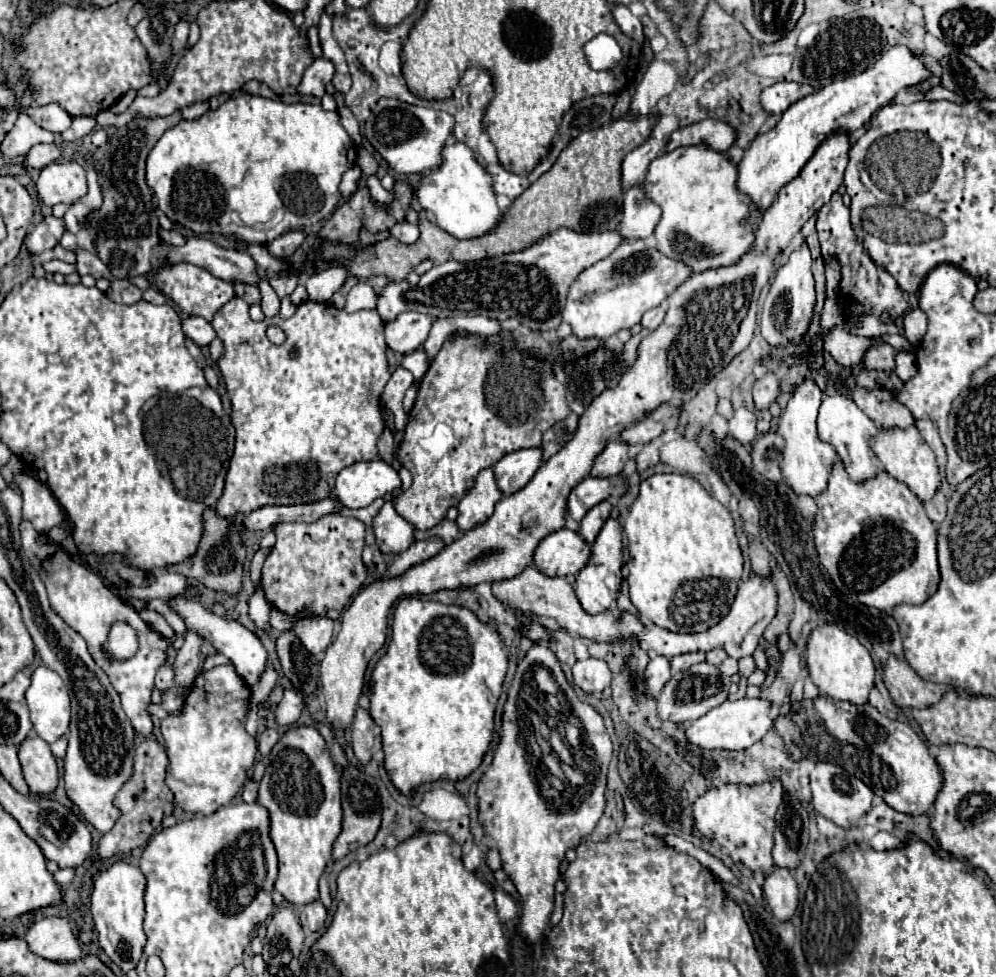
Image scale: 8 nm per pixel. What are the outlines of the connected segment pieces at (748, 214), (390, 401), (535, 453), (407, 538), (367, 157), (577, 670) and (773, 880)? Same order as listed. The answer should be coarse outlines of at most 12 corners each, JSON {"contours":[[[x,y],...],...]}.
{"contours":[[[706,142],[656,158],[658,250],[698,274],[738,262],[762,210]],[[396,368],[388,380],[382,406],[394,414],[396,430],[404,430],[402,408],[406,390],[414,384],[408,370]],[[542,450],[506,454],[494,466],[508,496],[524,488],[540,466]],[[384,502],[372,522],[376,546],[398,554],[414,526]],[[358,148],[356,164],[366,176],[376,174],[374,154]],[[588,658],[572,668],[574,682],[588,694],[610,686],[604,660]],[[776,866],[762,890],[778,920],[790,920],[798,904],[792,872]]]}

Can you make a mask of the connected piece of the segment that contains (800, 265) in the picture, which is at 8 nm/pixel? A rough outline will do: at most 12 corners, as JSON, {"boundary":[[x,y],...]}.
{"boundary":[[806,244],[778,268],[762,336],[772,348],[800,344],[816,292]]}

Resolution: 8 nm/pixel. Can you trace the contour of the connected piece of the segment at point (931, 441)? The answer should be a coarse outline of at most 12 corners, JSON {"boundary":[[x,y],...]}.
{"boundary":[[918,420],[916,428],[926,444],[934,450],[940,470],[946,454],[936,422]]}

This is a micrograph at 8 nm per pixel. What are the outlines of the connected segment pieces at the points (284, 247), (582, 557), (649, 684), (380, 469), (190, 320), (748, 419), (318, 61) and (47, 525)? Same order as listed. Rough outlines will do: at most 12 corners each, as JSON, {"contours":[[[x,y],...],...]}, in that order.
{"contours":[[[300,230],[286,232],[268,244],[274,258],[288,258],[304,242]],[[562,528],[538,544],[534,564],[548,576],[578,574],[590,550]],[[654,656],[646,668],[650,696],[670,680],[670,660]],[[382,458],[344,468],[334,496],[366,508],[392,494],[398,472]],[[200,316],[182,318],[182,332],[200,348],[216,332]],[[738,408],[730,420],[734,438],[744,446],[758,438],[756,416]],[[320,56],[304,70],[300,94],[322,98],[334,78],[334,62]],[[18,472],[24,518],[38,532],[60,526],[64,516],[50,488]]]}

